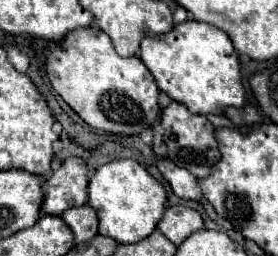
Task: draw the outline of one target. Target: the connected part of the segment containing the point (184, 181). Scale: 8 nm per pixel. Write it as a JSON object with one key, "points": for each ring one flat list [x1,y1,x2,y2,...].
{"points":[[159,159,157,169,169,181,169,185,177,197,181,197,185,201,203,201,203,193,199,191,199,181,187,169,179,169,169,159]]}

